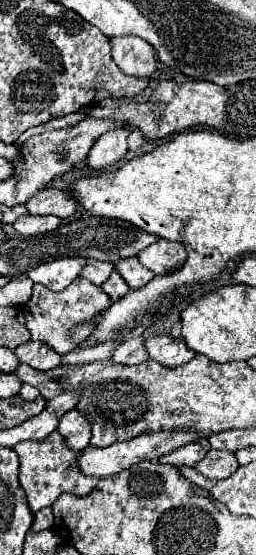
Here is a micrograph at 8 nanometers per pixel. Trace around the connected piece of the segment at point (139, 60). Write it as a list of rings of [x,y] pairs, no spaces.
[[[134,35],[110,37],[112,59],[126,73],[136,77],[150,77],[156,71],[156,53],[150,43]]]

